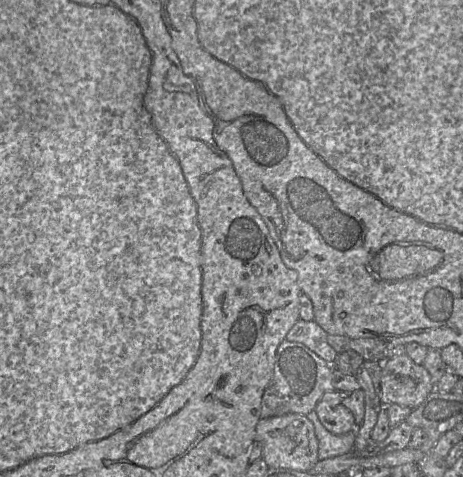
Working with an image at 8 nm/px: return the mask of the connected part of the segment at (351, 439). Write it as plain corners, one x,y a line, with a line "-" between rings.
315,409
306,416
314,424
316,437
318,439
319,460
347,454
355,449
356,429
345,434
336,435
323,426

